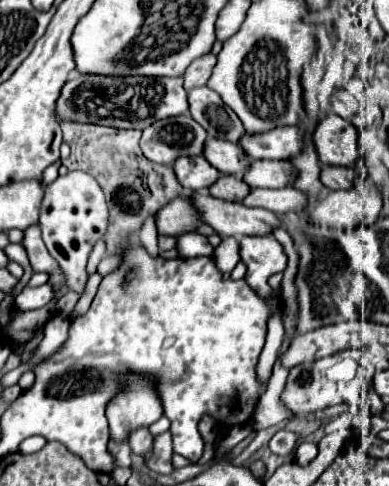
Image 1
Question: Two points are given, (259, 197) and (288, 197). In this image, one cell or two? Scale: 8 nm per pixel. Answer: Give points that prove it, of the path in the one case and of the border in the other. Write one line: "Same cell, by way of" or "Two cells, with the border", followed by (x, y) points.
Same cell, by way of (273, 195)

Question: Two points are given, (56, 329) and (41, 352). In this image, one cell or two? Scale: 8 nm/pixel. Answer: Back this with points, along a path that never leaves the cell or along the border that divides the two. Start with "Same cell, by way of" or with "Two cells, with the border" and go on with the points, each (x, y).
Same cell, by way of (52, 341)

